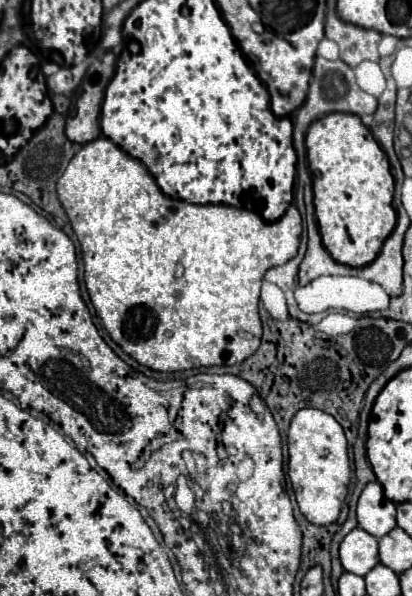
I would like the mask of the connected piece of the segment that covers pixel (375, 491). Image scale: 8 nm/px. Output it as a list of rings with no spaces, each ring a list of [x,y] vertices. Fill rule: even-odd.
[[[378,481],[368,483],[358,499],[358,525],[374,537],[382,537],[396,527],[396,505],[384,497]]]

